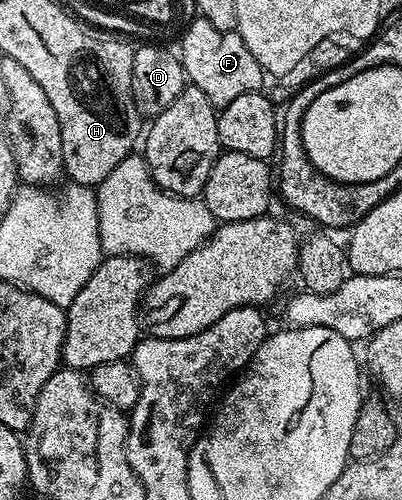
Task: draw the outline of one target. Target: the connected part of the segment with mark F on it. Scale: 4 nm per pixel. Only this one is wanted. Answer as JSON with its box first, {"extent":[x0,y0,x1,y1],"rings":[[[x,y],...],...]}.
{"extent":[179,16,267,107],"rings":[[[200,16],[194,17],[185,28],[179,57],[185,69],[186,79],[195,88],[199,88],[199,92],[203,92],[207,100],[211,100],[213,107],[226,106],[239,96],[258,93],[264,87],[261,85],[267,82],[267,75],[262,70],[259,60],[251,56],[247,44],[243,44],[236,30],[219,32],[219,28],[207,24],[207,20]]]}

